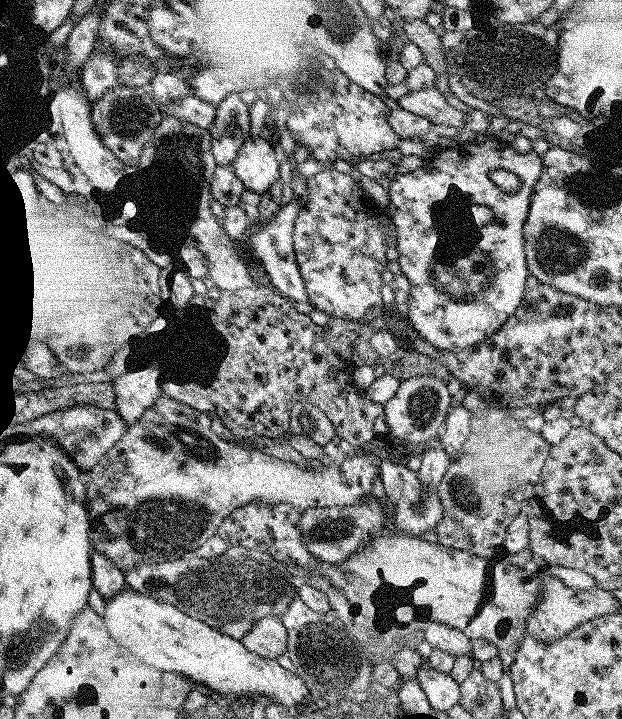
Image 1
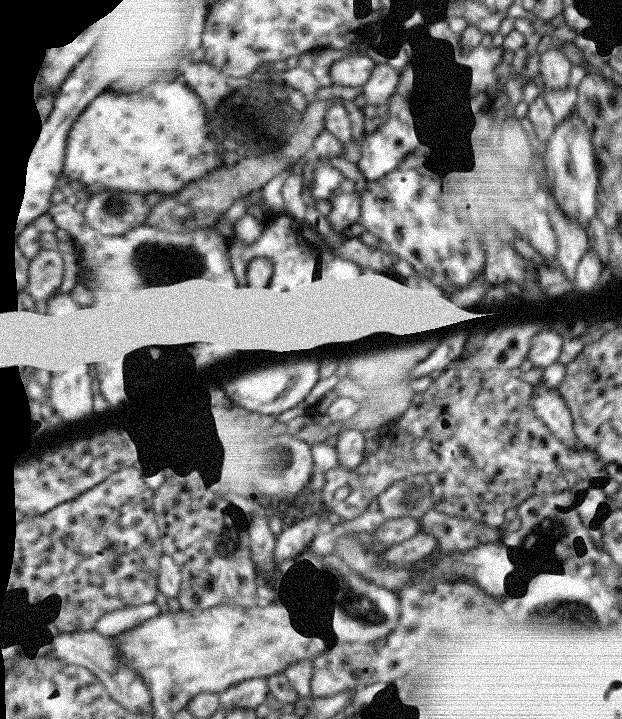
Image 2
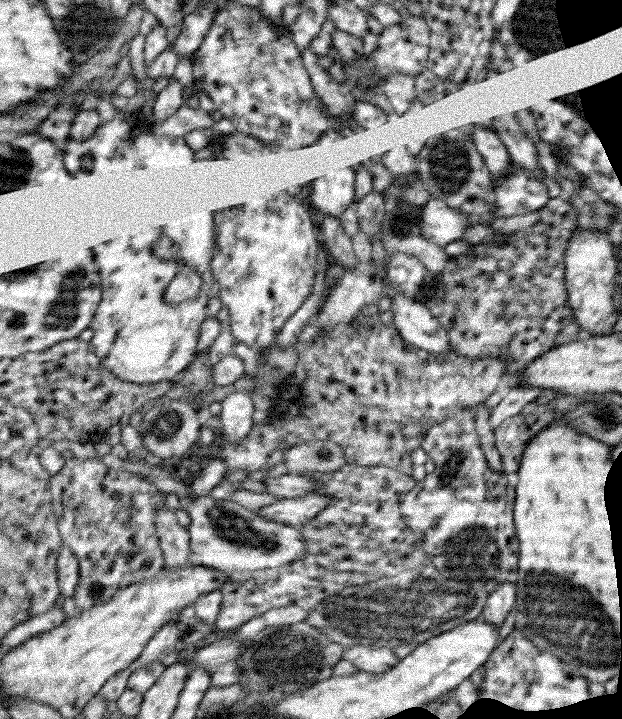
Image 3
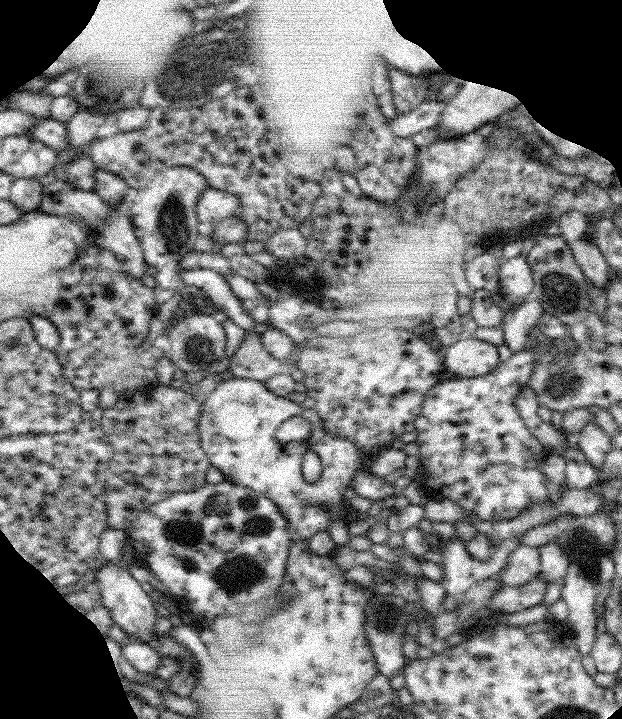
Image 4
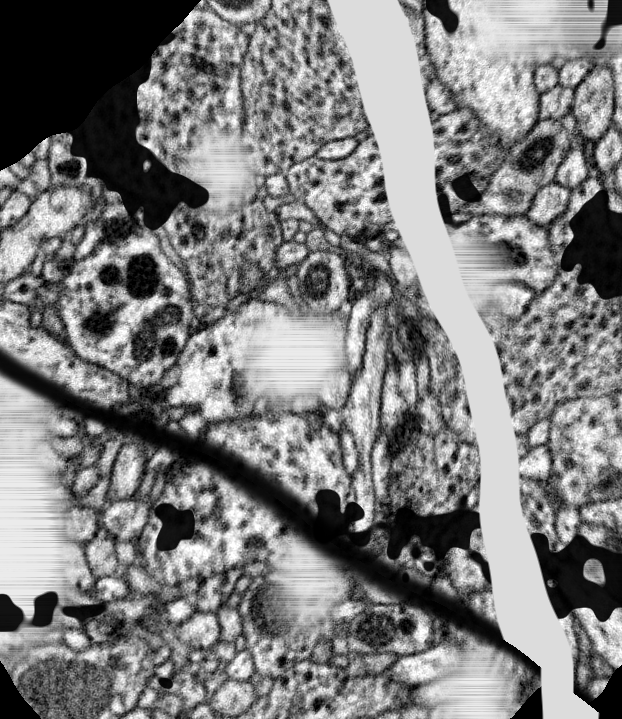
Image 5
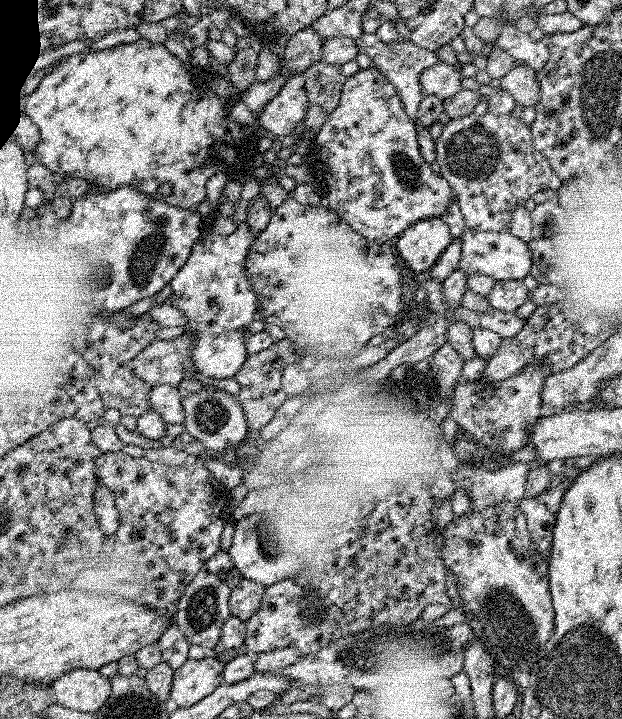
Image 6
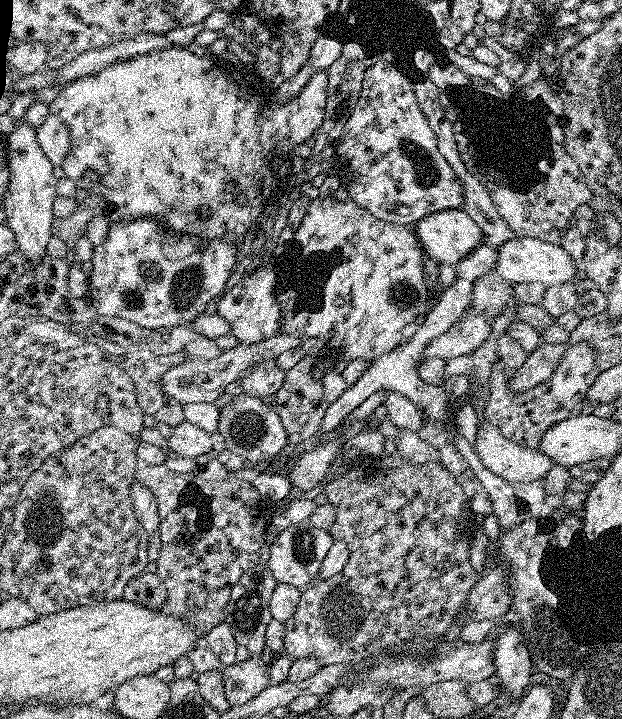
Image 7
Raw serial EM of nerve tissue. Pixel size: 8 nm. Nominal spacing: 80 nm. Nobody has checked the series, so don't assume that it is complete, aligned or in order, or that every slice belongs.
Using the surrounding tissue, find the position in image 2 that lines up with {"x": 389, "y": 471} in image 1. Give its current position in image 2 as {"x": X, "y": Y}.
{"x": 301, "y": 534}

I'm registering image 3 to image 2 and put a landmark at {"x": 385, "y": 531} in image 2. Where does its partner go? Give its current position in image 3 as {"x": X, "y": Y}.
{"x": 288, "y": 484}

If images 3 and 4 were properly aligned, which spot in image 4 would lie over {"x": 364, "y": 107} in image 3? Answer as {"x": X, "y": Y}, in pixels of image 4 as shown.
{"x": 533, "y": 369}

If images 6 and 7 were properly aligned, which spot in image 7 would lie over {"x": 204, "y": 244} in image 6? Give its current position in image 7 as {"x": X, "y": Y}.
{"x": 243, "y": 269}

